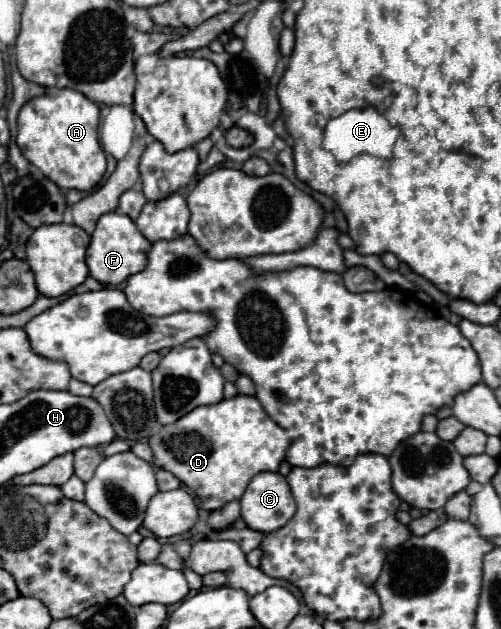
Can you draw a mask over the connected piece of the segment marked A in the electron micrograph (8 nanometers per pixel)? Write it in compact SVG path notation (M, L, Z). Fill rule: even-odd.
M60 89L56 95L46 93L22 107L16 143L22 155L62 191L76 189L88 193L106 173L106 157L98 141L98 117L98 105L74 89Z

